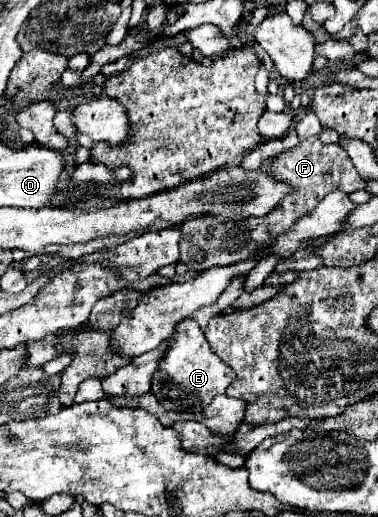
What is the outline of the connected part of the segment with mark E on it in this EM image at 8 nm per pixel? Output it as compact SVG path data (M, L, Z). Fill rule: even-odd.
M193 318L181 322L171 338L173 346L153 374L151 394L165 410L201 412L217 394L225 394L227 386L233 382L235 372L217 354L213 354L209 342L205 340L205 334Z

